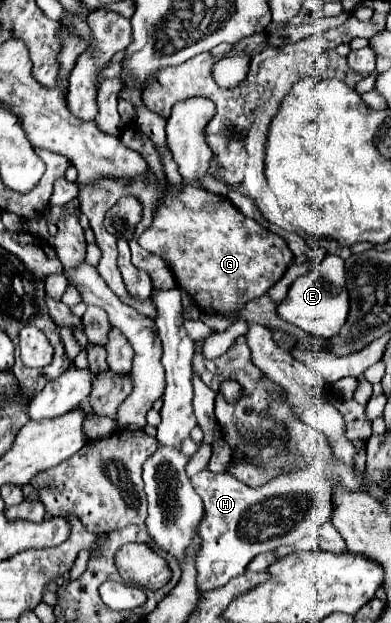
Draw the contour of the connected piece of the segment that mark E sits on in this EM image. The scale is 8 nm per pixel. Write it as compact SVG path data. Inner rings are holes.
M328 255L320 265L312 267L306 275L294 281L286 299L278 305L278 315L284 321L304 329L314 337L324 337L324 339L336 337L342 325L346 323L350 311L350 297L346 293L342 269L344 269L344 261L338 255Z

